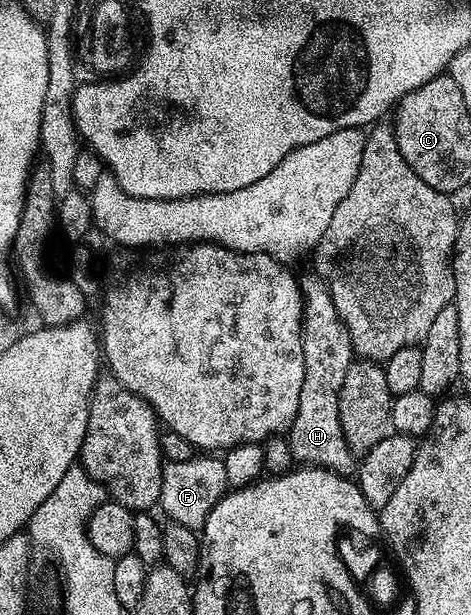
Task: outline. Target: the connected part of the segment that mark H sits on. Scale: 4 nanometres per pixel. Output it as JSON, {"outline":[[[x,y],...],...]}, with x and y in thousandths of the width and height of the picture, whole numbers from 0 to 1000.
{"outline":[[[656,444],[637,452],[645,631],[637,631],[637,663],[628,663],[628,683],[620,683],[611,701],[618,741],[626,753],[743,774],[756,764],[756,740],[739,728],[739,715],[730,715],[722,696],[722,631],[730,624],[730,605],[739,605],[756,577],[739,533],[722,520],[713,494],[705,494],[701,472],[673,444]]]}

